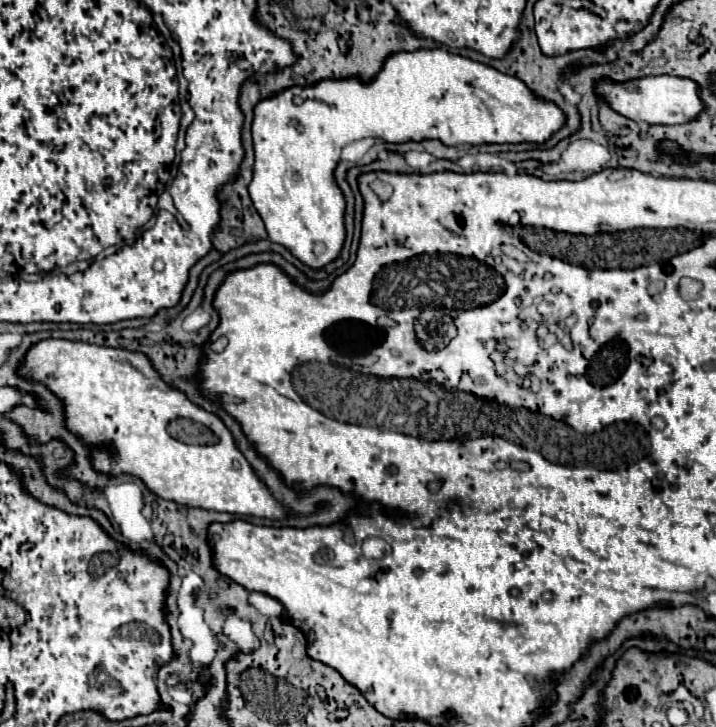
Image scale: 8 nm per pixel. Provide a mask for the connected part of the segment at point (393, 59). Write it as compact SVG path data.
M421 49L421 51L401 51L401 55L389 55L389 59L385 59L385 67L381 67L381 75L375 75L375 79L371 79L369 83L357 83L357 79L325 79L325 83L317 83L317 87L289 87L289 91L281 91L281 95L271 95L269 99L261 99L261 103L257 103L257 107L253 109L253 125L251 125L251 135L253 135L253 147L255 147L255 165L253 165L253 181L249 185L249 195L251 201L255 205L255 209L259 211L265 229L269 233L269 237L275 243L285 245L287 249L291 249L291 253L301 259L303 263L311 265L311 267L323 267L325 263L329 263L331 259L335 259L341 251L343 239L345 239L345 225L343 225L343 213L345 213L345 199L339 191L339 187L333 181L333 169L341 157L341 147L345 147L347 143L353 143L355 139L367 137L367 135L377 135L383 141L391 141L391 143L403 143L403 141L421 141L421 139L439 139L445 145L481 145L481 143L543 143L551 137L551 133L555 133L561 125L565 123L565 117L561 113L559 107L555 107L553 103L541 101L537 97L533 97L533 93L527 89L527 85L523 81L519 81L517 77L511 75L503 75L497 69L471 61L467 57L461 55L453 55L445 49Z

